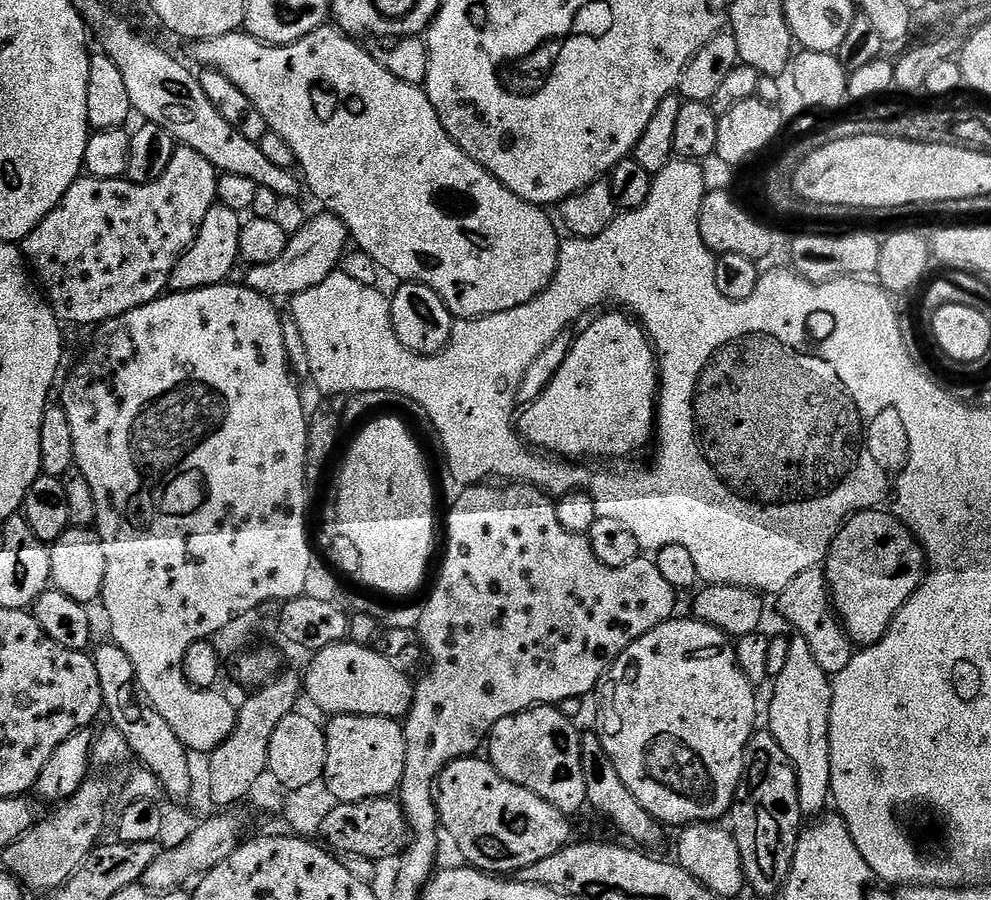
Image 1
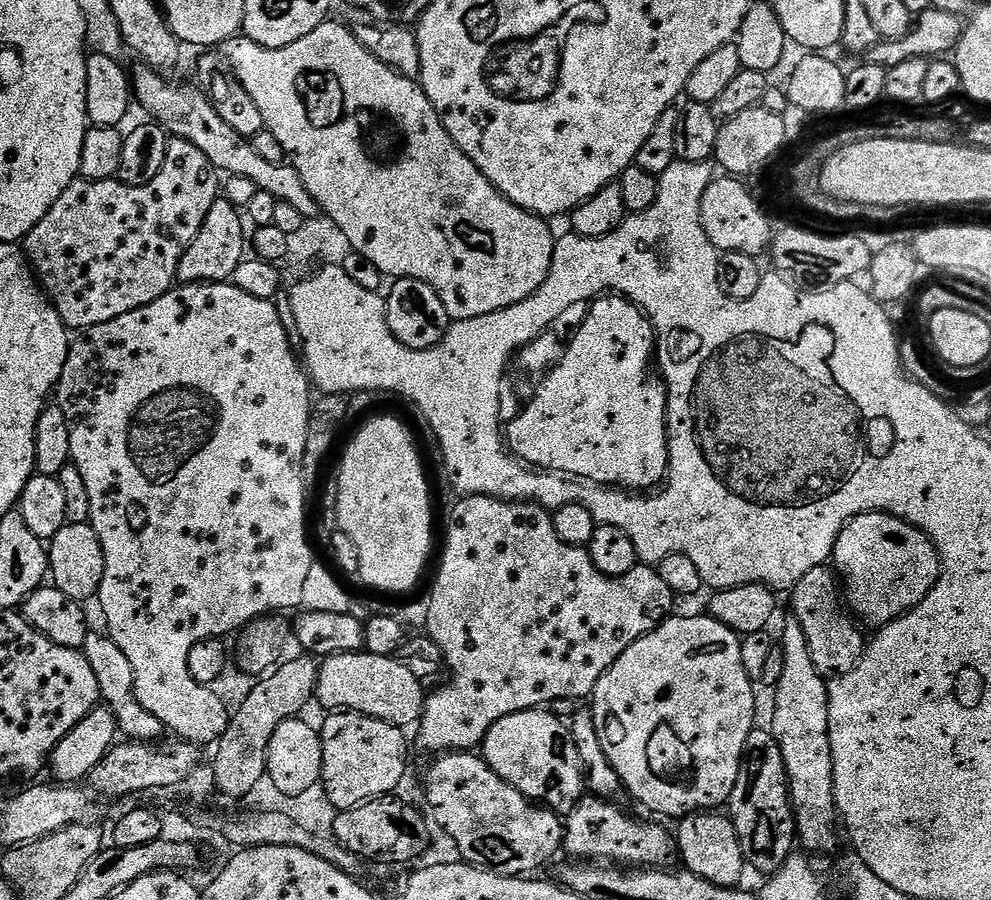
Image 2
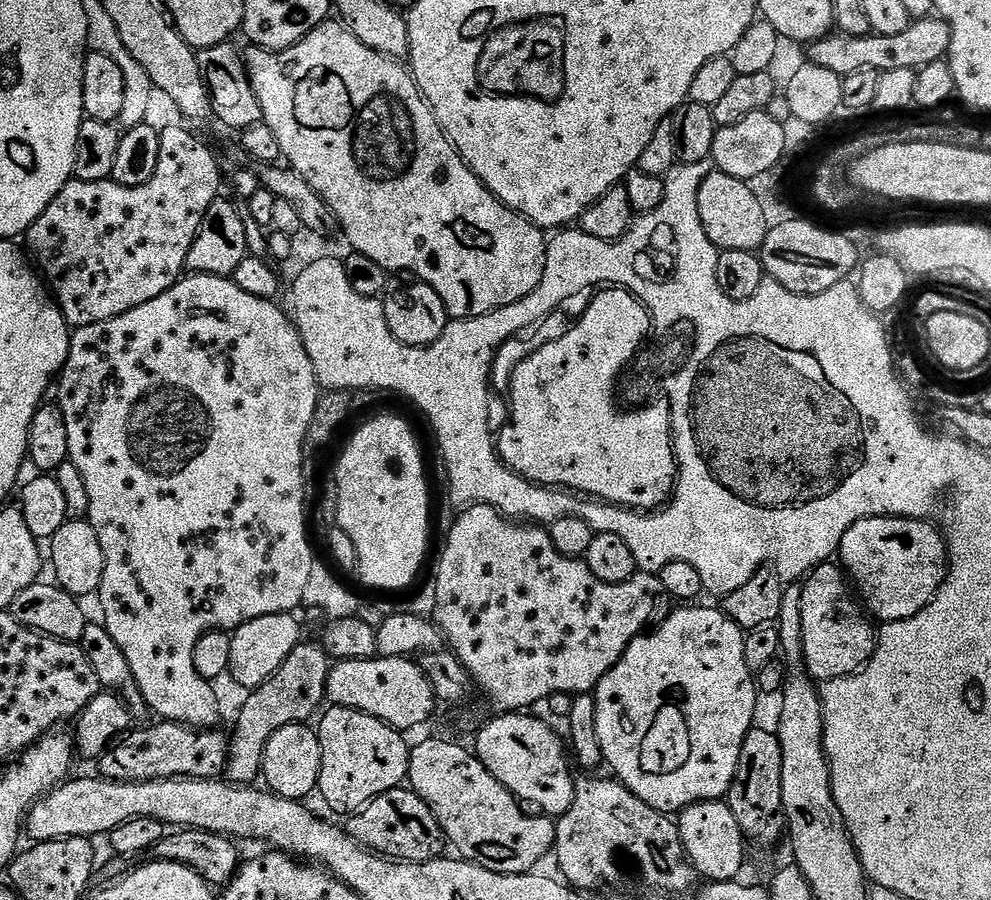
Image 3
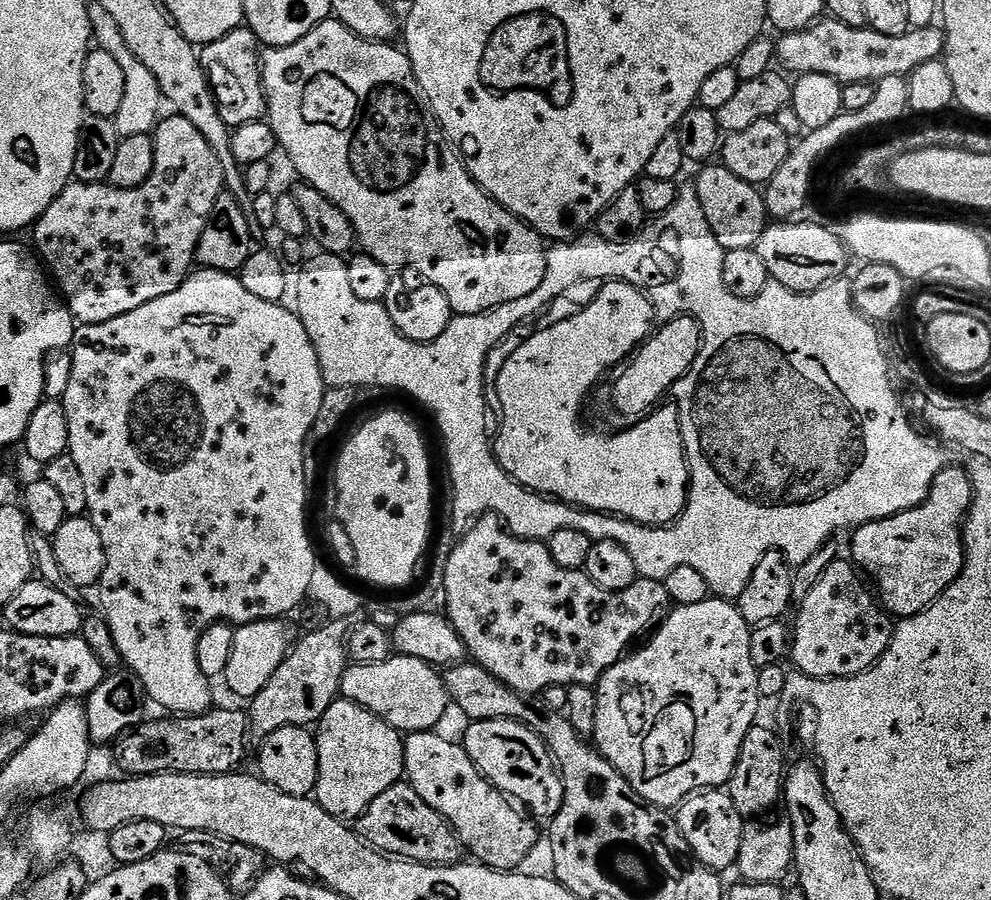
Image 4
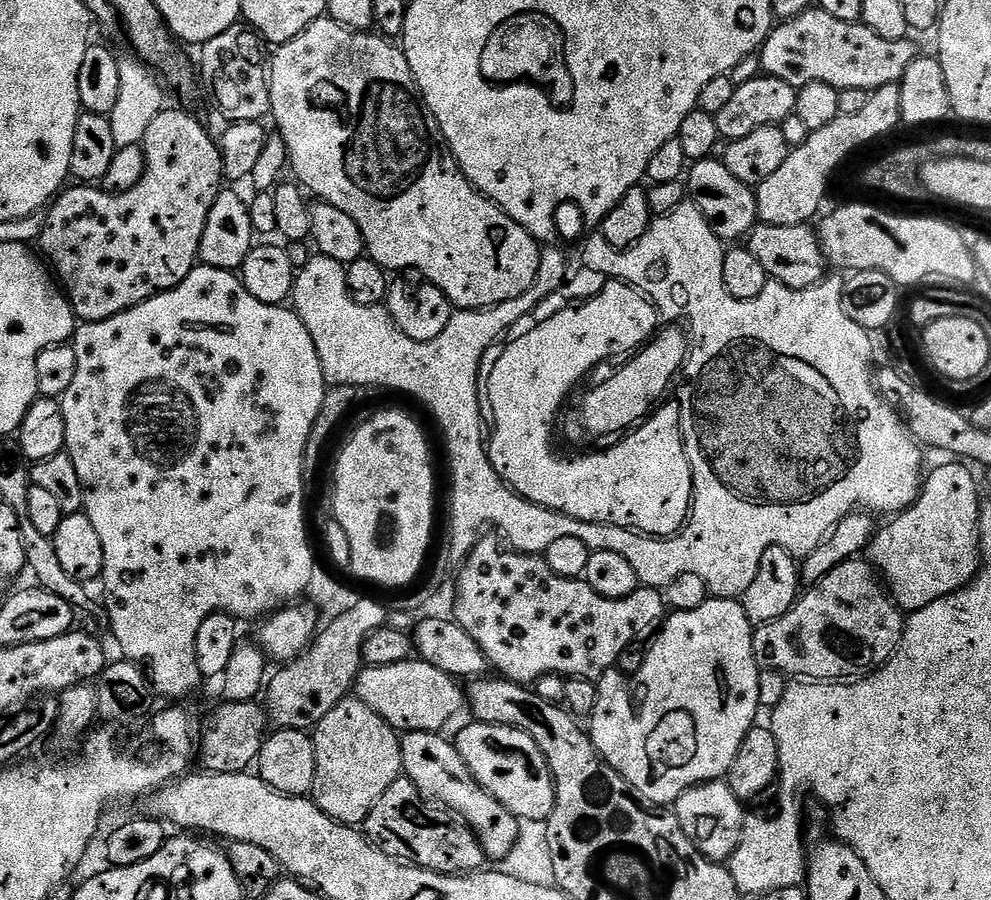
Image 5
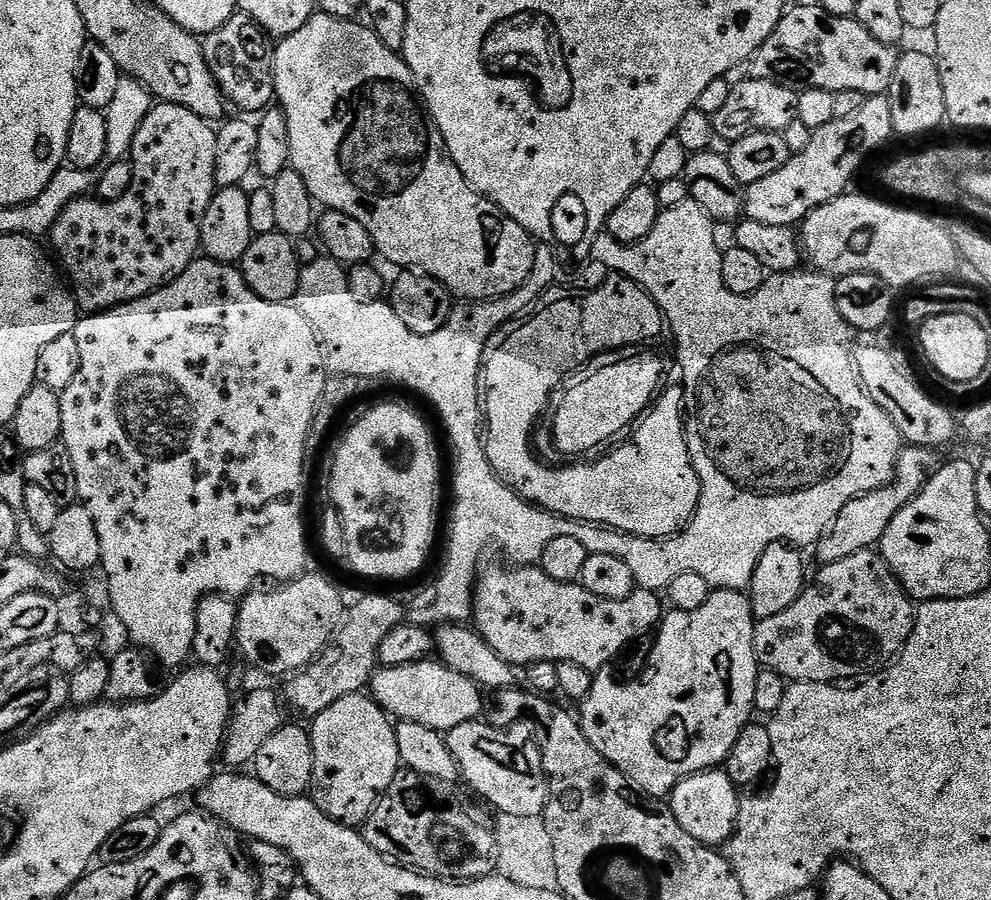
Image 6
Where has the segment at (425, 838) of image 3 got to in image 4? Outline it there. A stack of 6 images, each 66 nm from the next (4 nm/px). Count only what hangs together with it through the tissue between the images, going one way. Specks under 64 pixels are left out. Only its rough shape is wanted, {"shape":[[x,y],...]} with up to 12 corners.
{"shape":[[411,784],[390,786],[359,817],[378,852],[461,863],[456,831]]}

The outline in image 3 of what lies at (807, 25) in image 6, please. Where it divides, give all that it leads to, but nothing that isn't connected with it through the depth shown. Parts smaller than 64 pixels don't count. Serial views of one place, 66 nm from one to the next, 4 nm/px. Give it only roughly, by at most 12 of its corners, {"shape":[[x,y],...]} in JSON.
{"shape":[[933,14],[902,34],[829,34],[811,64],[843,78],[925,68],[947,57],[952,31]]}

